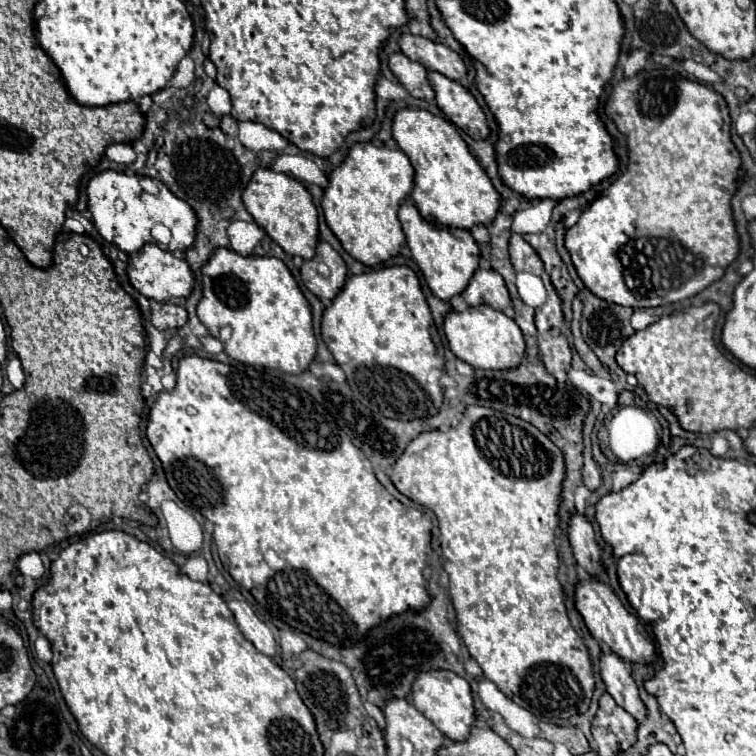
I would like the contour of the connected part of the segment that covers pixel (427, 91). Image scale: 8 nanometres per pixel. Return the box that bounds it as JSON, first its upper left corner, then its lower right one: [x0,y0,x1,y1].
[389,53,435,101]

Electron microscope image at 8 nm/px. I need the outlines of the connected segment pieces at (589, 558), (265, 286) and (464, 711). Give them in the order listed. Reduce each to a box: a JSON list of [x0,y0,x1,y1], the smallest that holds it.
[[569,511,601,575],[197,247,315,373],[411,669,475,741]]

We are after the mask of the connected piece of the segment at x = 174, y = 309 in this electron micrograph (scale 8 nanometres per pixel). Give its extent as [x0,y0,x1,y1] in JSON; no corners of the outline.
[151,303,187,329]

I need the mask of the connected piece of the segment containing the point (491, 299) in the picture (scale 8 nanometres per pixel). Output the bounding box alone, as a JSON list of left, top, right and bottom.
[461,269,511,311]

